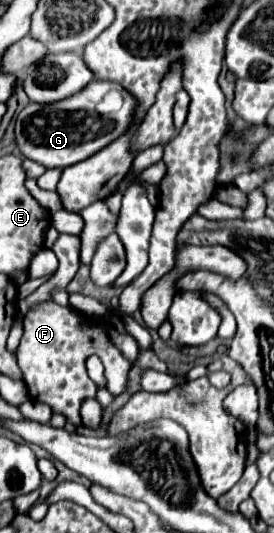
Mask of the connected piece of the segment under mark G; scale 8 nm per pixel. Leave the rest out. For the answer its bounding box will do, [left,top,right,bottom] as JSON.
[16,80,136,168]

